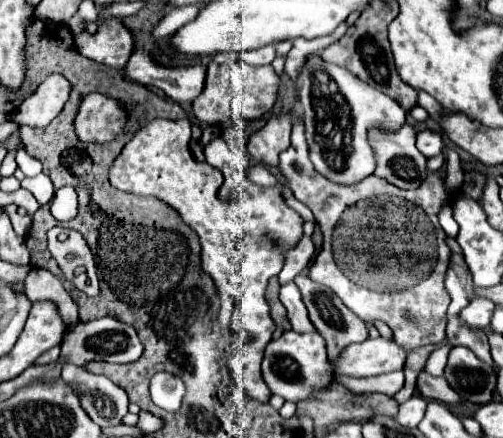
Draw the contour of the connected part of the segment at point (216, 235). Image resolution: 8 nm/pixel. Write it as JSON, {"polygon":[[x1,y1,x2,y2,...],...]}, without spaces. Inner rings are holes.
{"polygon":[[152,120,150,124,142,126,140,132,124,146,122,154,116,158,116,162,110,168,110,180,118,190,142,194,142,196,156,196,164,202,168,202,172,208,180,212,184,222,200,236,202,244,202,268,214,278,216,286,232,296,234,300,234,314,232,314,232,328,238,334,254,336,252,342,240,346,240,350,230,358,230,370,240,374,240,384,244,386,246,394,250,398,256,398,260,402,268,402,270,390,262,378,260,362,266,344,272,338,274,322,268,312,268,304,264,300,264,290,268,284,268,278,276,276,282,268,282,250,294,244,294,238,302,234,302,218,298,212,288,208,284,200,280,198,282,184,276,184,274,188,258,188,254,184,248,184,246,190,242,190,242,196,238,202,222,202,218,198,218,190,224,182,222,172,210,164,200,164,192,158,190,152,190,122,184,120]]}

